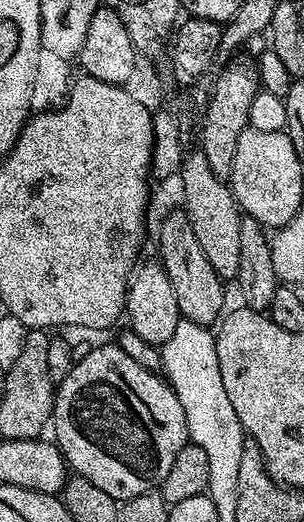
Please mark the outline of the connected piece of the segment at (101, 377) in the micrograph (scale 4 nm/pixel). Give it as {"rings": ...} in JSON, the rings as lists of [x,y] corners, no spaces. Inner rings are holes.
{"rings":[[[112,345],[112,347],[93,346],[89,349],[86,357],[73,362],[70,373],[66,373],[66,377],[55,388],[55,393],[56,406],[52,409],[51,422],[54,427],[56,423],[54,442],[60,448],[60,452],[64,454],[64,462],[68,464],[69,468],[77,476],[93,482],[94,485],[102,489],[103,492],[108,493],[114,500],[133,499],[142,493],[159,488],[161,481],[166,477],[166,473],[170,473],[170,465],[174,465],[174,457],[178,457],[178,453],[183,449],[184,444],[189,442],[186,413],[182,413],[182,405],[178,401],[178,397],[173,393],[172,388],[157,372],[146,369],[142,365],[138,365],[138,361],[126,357],[126,353],[122,353],[122,349],[118,345]]]}

